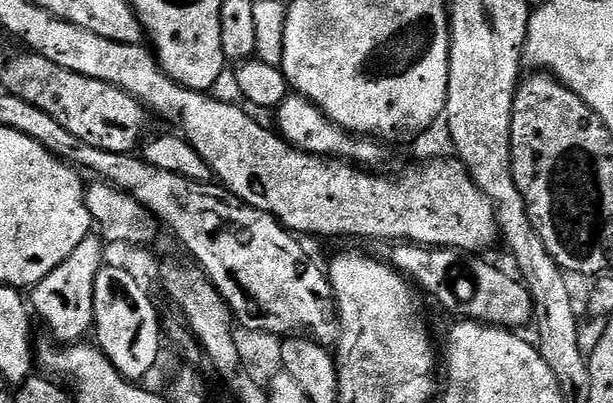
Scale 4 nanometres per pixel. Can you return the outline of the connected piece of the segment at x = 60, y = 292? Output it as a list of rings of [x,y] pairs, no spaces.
[[[90,236],[47,275],[38,286],[32,287],[33,302],[31,298],[31,310],[49,325],[52,341],[57,344],[72,344],[82,341],[85,333],[93,330],[93,309],[95,308],[95,276],[100,272],[101,267],[106,265],[106,247],[102,239],[97,236]]]

